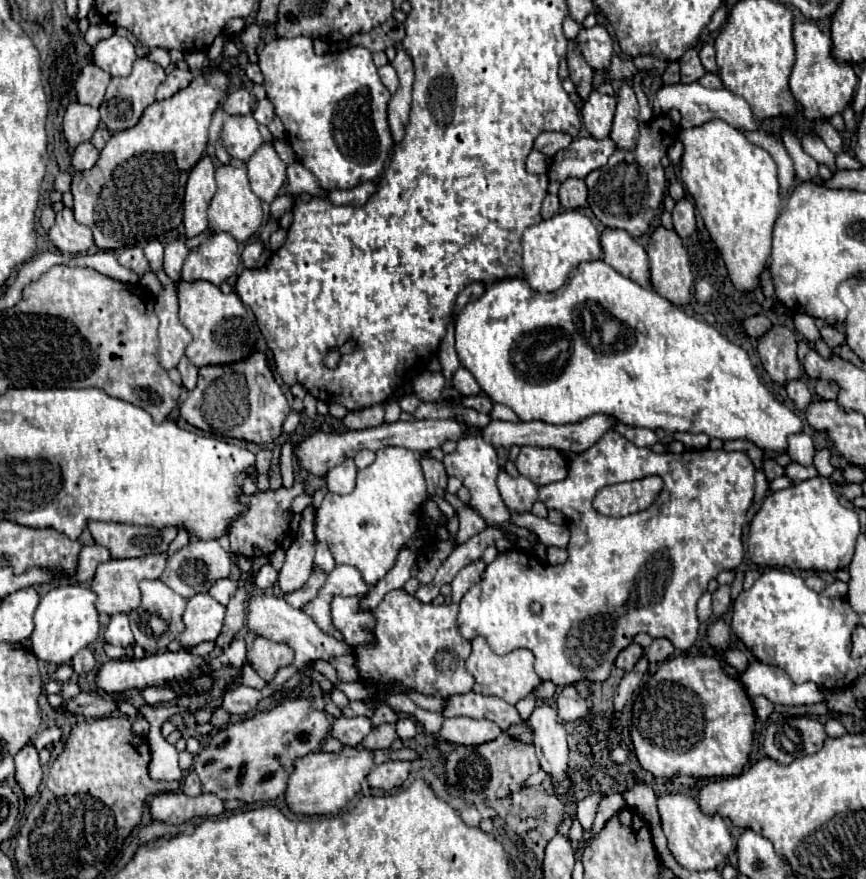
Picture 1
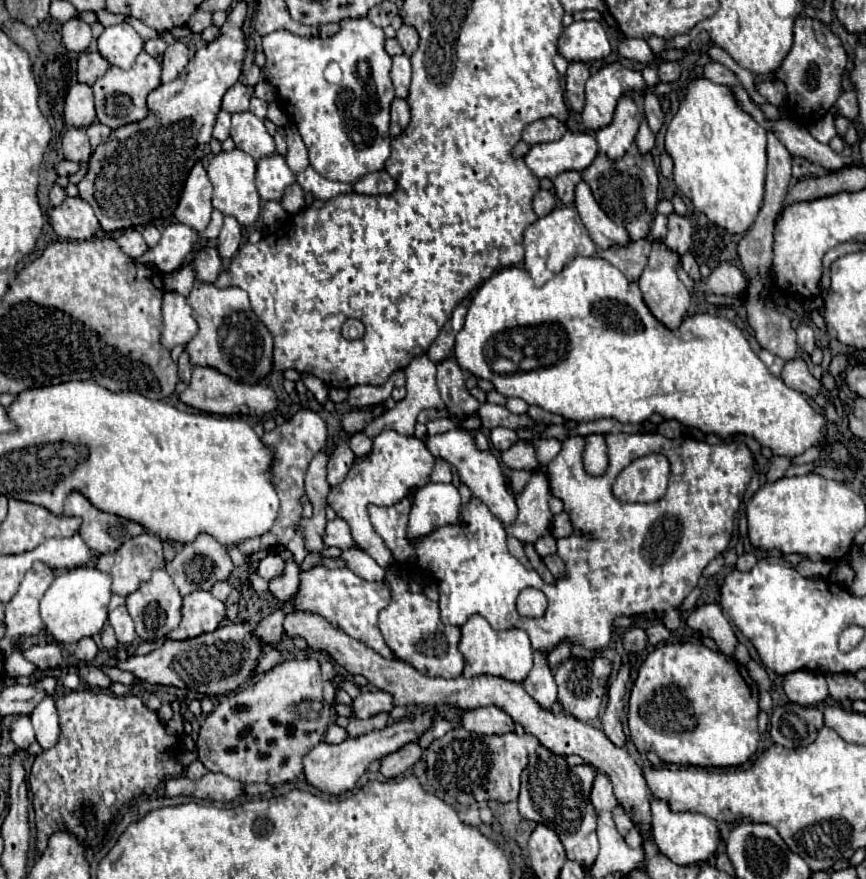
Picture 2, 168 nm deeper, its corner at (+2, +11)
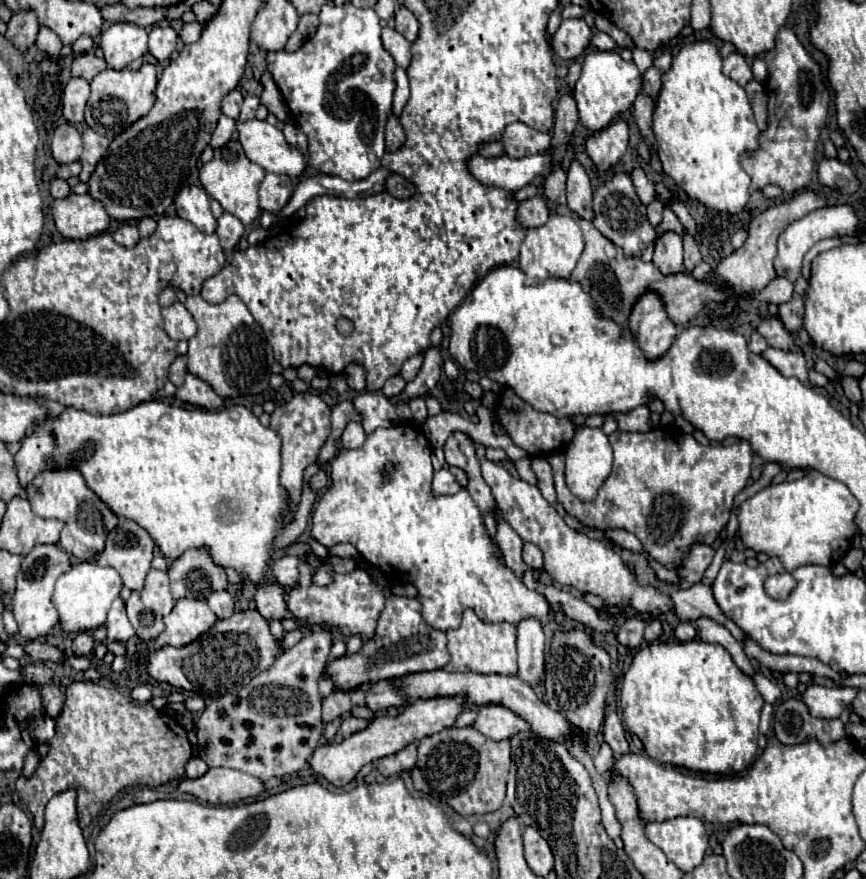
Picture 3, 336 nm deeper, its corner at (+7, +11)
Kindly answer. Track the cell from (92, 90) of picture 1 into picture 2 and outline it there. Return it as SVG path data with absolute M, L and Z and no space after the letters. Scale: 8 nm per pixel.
M86 50L80 54L78 64L76 64L78 82L92 86L100 76L106 74L108 68L110 68L110 64L102 58L102 54L98 50Z

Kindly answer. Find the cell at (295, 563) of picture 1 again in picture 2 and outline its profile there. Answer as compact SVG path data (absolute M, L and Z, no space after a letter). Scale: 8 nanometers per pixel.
M294 560L286 562L286 568L284 568L282 576L276 576L276 578L270 580L268 590L280 602L286 602L296 594L296 590L298 590L298 566L296 566Z

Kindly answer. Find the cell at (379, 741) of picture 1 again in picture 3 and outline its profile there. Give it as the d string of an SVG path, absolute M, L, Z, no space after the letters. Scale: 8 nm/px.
M353 716L345 718L339 732L337 732L337 736L335 736L335 742L341 742L341 740L349 738L351 734L355 734L359 730L365 730L367 726L369 726L369 720L361 720L361 718L353 718Z

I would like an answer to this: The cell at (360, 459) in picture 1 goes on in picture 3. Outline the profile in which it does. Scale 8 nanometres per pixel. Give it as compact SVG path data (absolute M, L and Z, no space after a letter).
M347 424L343 436L341 436L341 448L355 450L365 444L365 432L361 424Z

